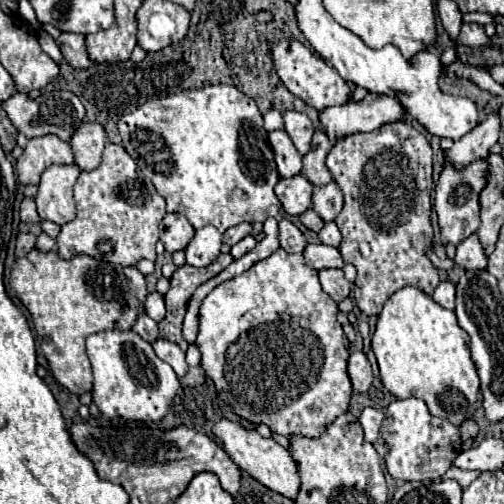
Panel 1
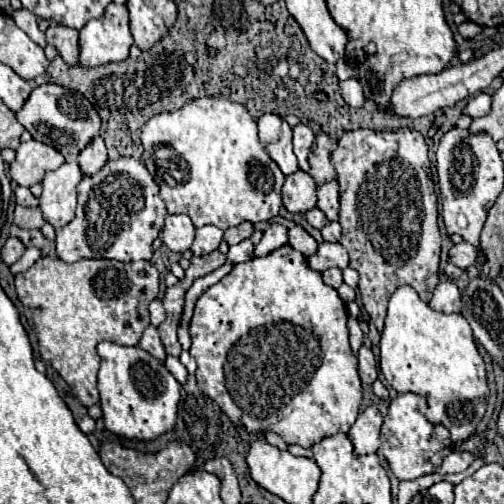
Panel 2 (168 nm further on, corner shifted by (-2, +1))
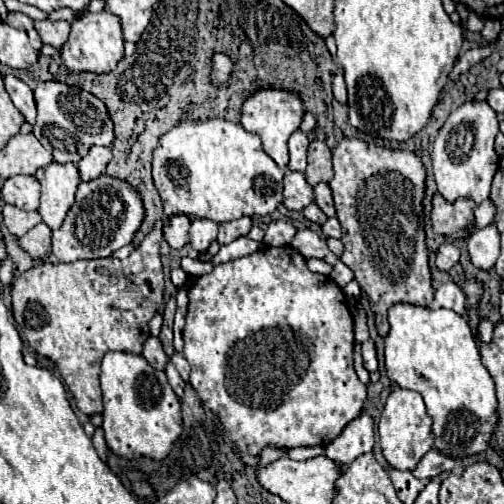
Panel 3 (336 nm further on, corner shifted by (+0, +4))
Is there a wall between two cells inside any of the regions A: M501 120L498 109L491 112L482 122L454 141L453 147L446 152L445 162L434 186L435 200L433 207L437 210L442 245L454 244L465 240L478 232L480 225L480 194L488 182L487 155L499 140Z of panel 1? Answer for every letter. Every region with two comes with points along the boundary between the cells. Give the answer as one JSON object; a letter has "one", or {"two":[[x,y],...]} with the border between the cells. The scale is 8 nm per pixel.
{"A":{"two":[[446,156],[447,160],[454,167],[463,167],[477,157],[485,159]]}}

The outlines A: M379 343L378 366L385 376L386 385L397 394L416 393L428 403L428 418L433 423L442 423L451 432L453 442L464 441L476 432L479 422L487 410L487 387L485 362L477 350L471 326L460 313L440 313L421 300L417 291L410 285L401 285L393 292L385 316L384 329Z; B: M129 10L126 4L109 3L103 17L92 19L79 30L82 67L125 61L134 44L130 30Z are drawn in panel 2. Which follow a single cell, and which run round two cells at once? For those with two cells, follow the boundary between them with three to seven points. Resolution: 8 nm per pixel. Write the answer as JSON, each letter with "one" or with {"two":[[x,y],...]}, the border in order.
{"A":"one","B":"one"}

